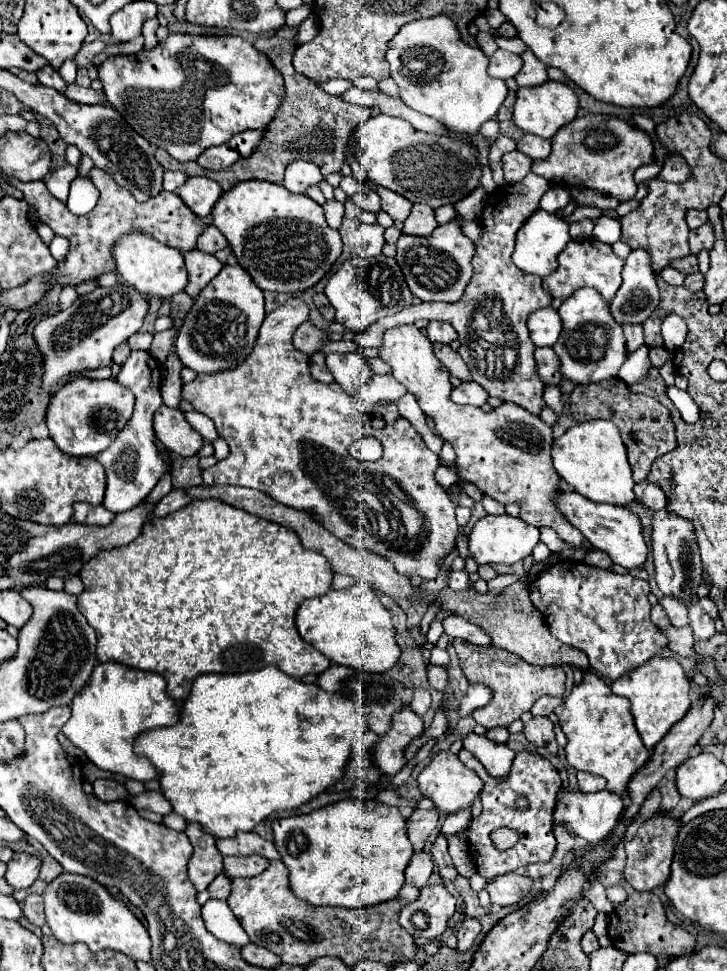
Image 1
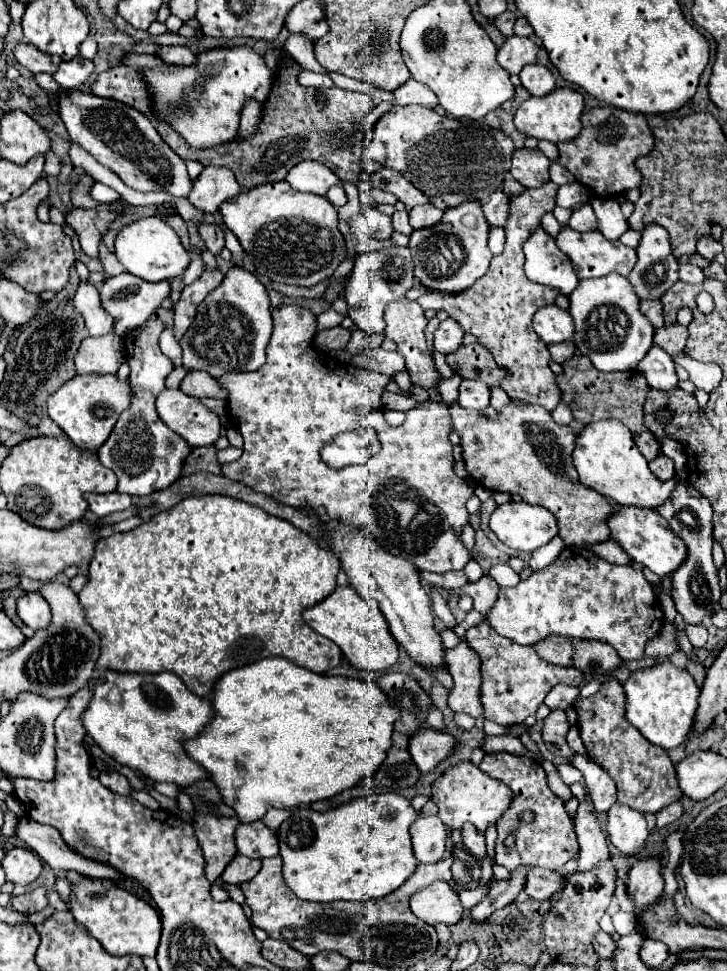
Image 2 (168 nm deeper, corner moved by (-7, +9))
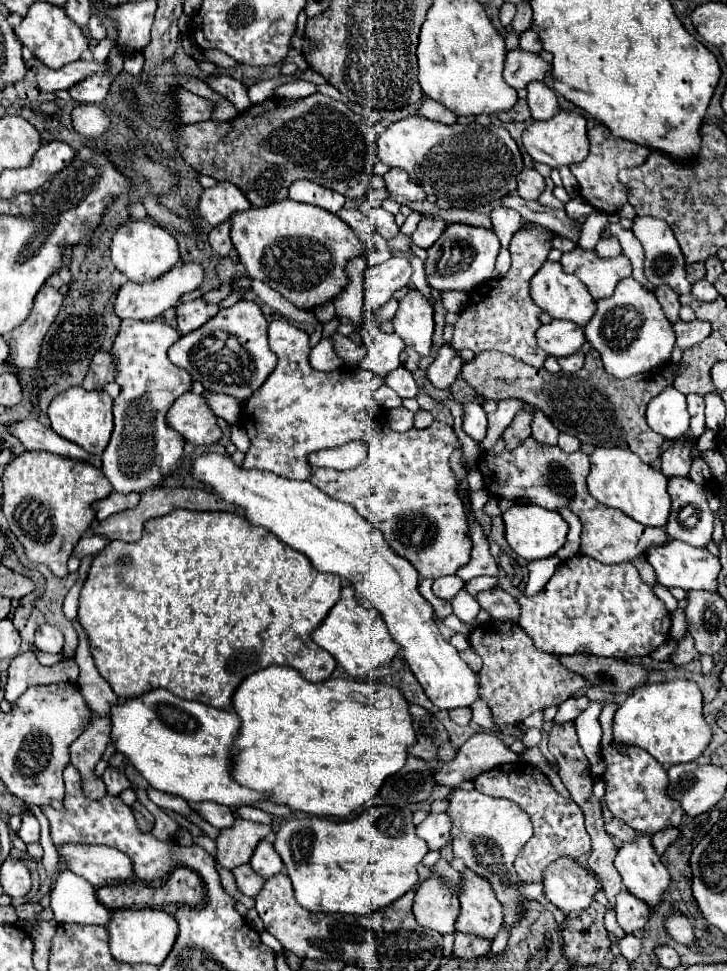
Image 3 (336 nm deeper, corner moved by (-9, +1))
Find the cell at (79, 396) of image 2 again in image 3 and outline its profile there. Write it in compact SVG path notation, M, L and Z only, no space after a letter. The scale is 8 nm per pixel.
M77 386L77 388L69 388L69 390L61 392L59 396L55 396L53 402L49 404L47 412L49 412L49 418L51 418L51 428L59 436L79 444L89 454L99 456L99 454L105 452L109 438L111 438L111 432L113 432L111 406L113 406L113 400L103 390L89 392L83 386Z

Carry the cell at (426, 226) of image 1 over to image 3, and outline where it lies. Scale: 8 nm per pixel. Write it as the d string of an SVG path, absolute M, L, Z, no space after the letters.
M421 218L421 222L419 222L417 230L413 232L411 240L413 240L415 246L427 250L439 240L439 236L443 234L445 228L447 228L447 222L441 220L441 218Z

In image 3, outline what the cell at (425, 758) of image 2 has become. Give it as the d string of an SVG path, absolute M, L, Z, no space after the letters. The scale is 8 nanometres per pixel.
M477 732L473 734L461 750L457 750L455 760L451 762L437 762L435 778L439 784L459 788L461 782L477 778L481 772L493 770L507 762L517 762L519 756L511 752L497 734L489 732Z

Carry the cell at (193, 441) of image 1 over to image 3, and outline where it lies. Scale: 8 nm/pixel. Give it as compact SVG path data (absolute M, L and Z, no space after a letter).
M185 392L169 408L169 426L175 426L181 436L193 444L217 444L221 438L221 428L217 426L215 414L209 410L203 396Z

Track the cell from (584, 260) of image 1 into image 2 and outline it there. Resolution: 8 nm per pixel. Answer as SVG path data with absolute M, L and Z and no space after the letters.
M561 228L561 232L557 234L557 246L561 252L565 252L573 264L575 274L579 276L579 280L583 278L595 278L595 276L607 276L611 272L617 272L621 276L627 276L637 260L637 254L633 248L623 246L619 240L611 242L607 238L603 238L603 234L599 234L599 230L593 232L575 232L571 228Z

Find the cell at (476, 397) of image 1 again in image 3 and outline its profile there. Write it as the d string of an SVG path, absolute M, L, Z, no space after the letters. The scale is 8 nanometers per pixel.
M465 404L463 432L467 436L471 436L477 444L483 442L483 438L487 434L487 414L483 412L481 404Z

